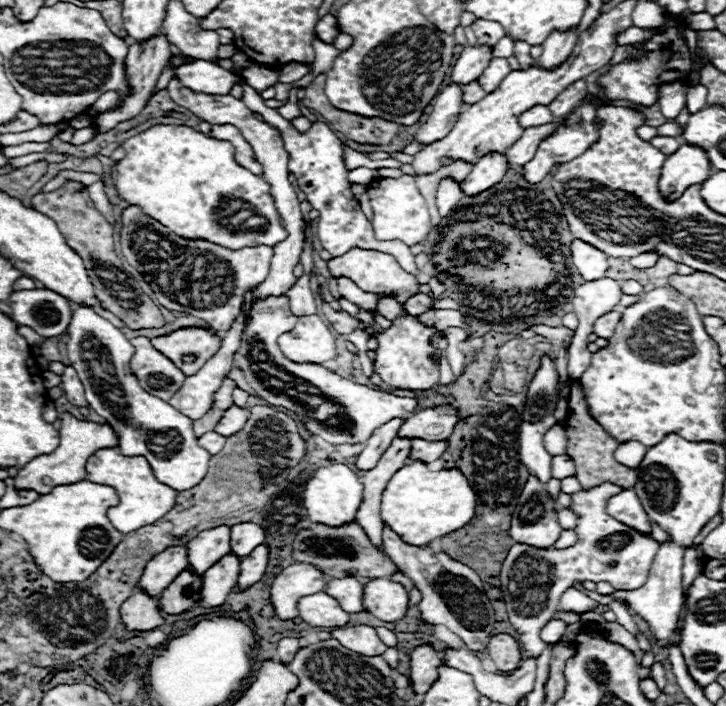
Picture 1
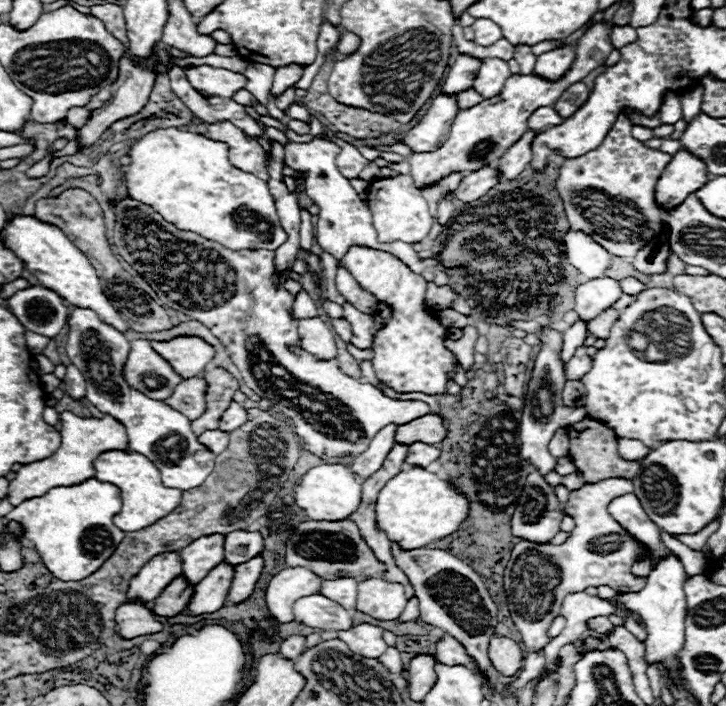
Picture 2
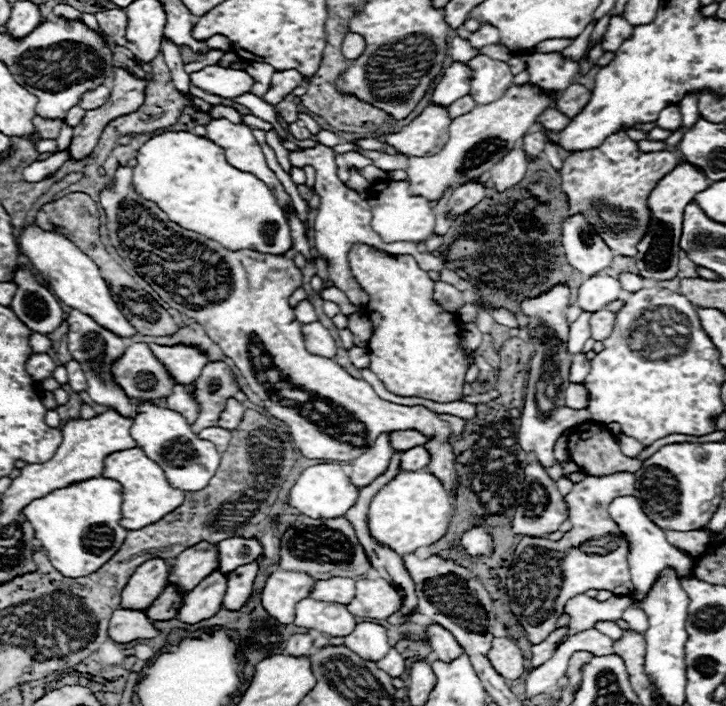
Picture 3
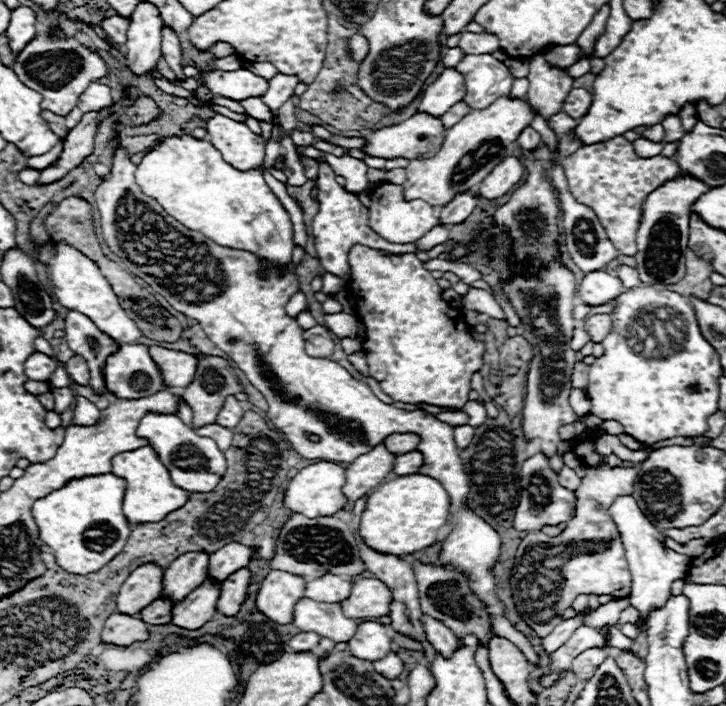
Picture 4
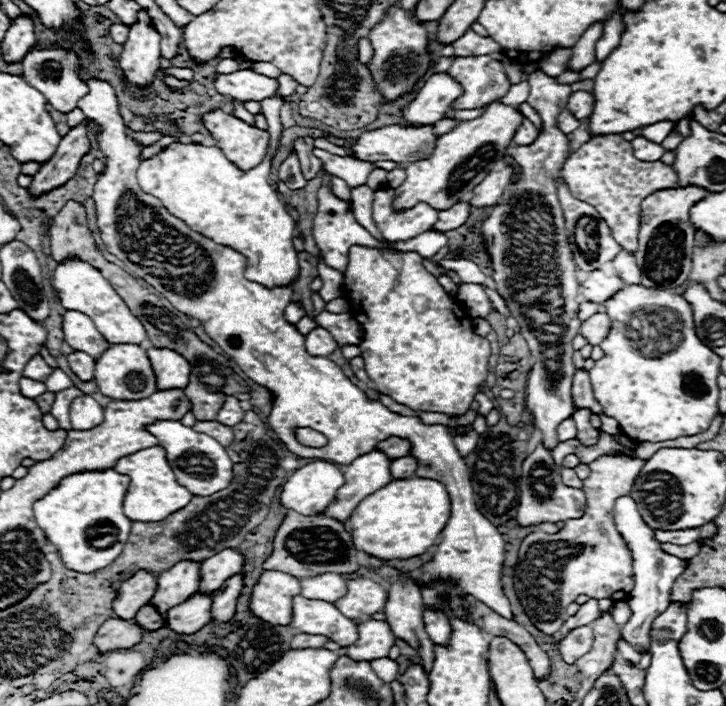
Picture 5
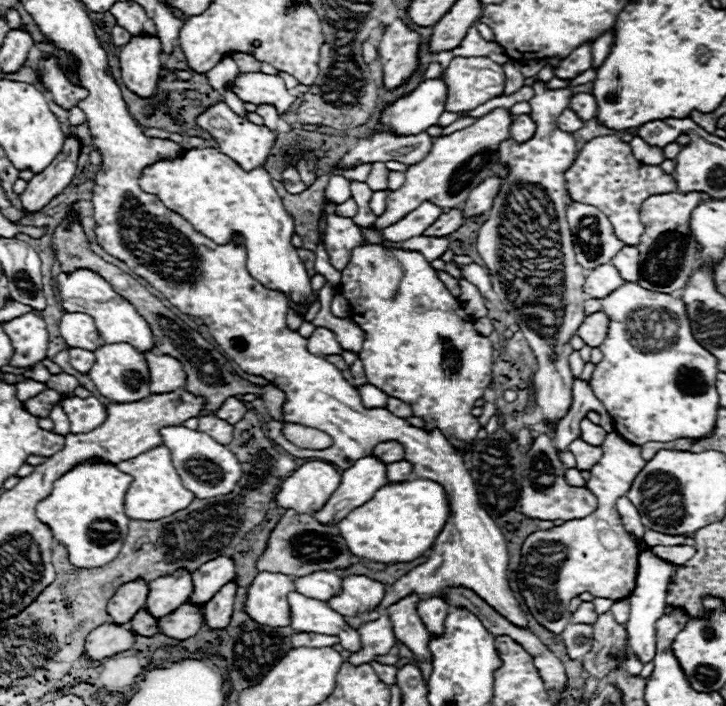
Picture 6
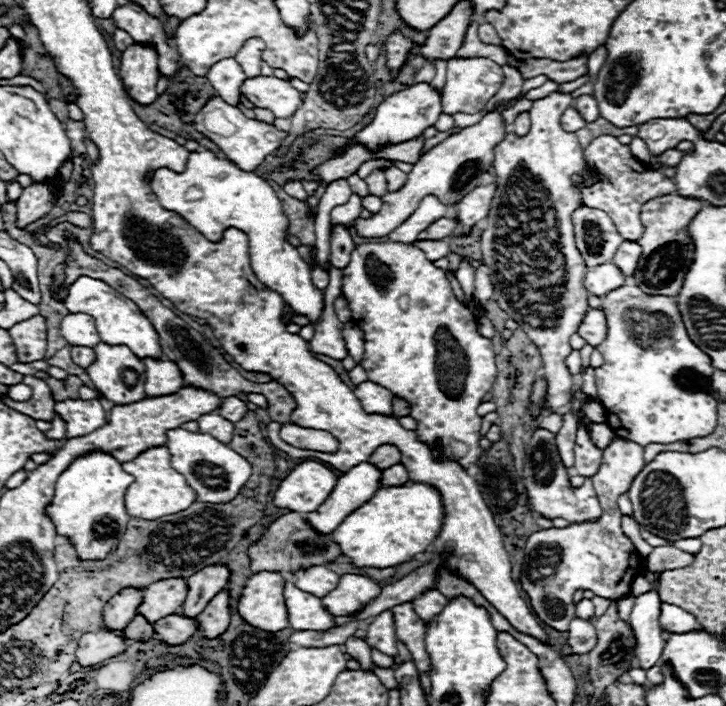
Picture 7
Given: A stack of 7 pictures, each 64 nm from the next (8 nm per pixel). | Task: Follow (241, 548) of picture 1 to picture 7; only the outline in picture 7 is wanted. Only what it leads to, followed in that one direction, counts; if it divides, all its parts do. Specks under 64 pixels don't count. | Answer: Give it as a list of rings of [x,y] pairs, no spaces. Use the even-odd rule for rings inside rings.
[[[206,566],[204,570],[192,574],[188,578],[188,596],[180,608],[180,614],[186,618],[196,618],[204,606],[220,592],[226,588],[228,582],[228,568],[226,566]]]

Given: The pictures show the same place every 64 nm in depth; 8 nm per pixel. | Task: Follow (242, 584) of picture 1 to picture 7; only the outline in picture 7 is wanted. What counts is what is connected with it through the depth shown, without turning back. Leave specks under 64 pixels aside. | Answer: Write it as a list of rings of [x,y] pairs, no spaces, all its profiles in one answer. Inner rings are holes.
[[[228,590],[216,594],[202,614],[196,618],[198,636],[202,638],[218,638],[230,624],[230,608],[228,608]]]

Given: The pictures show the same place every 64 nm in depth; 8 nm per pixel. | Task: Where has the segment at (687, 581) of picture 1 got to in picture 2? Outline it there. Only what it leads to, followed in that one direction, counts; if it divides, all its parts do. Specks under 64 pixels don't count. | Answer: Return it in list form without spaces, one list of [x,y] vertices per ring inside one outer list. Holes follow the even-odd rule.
[[[662,532],[662,542],[664,542],[670,550],[674,550],[674,554],[678,554],[678,556],[682,558],[682,564],[684,564],[684,570],[686,570],[688,576],[696,576],[696,574],[704,574],[704,572],[706,572],[704,568],[706,568],[708,558],[706,558],[702,552],[690,550],[690,548],[684,546],[682,542],[670,538],[666,532]]]

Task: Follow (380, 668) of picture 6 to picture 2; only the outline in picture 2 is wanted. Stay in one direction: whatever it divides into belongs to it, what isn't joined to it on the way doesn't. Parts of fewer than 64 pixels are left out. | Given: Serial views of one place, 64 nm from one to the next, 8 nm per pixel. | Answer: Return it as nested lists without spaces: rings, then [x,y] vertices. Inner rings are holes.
[[[390,646],[382,656],[380,656],[380,664],[390,672],[390,674],[400,674],[402,672],[402,658],[400,658],[400,652]]]

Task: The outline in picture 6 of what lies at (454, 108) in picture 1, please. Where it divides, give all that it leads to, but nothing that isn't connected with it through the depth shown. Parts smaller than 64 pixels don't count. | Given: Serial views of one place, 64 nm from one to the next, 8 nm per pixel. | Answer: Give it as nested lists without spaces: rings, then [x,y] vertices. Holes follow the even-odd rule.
[[[380,132],[360,138],[358,144],[350,152],[346,152],[336,166],[348,170],[366,162],[372,164],[388,160],[398,160],[410,166],[420,162],[430,148],[432,148],[432,138],[426,132],[414,136],[394,136],[390,132]]]

